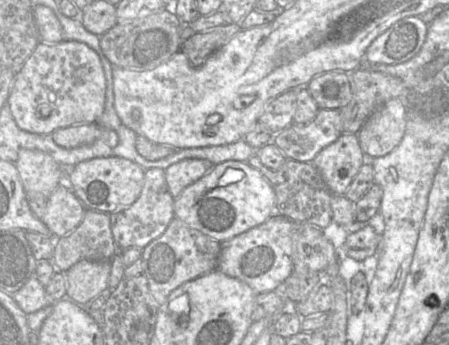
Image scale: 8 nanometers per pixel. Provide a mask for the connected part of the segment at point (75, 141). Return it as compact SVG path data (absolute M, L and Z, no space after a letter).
M97 123L78 124L60 128L51 134L54 142L63 148L76 148L101 139L110 147L115 147L119 138L114 130L103 128Z

